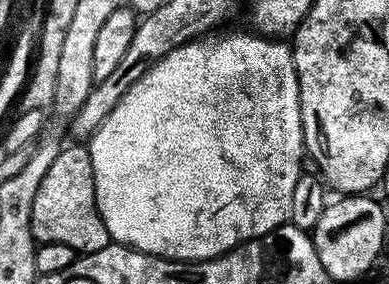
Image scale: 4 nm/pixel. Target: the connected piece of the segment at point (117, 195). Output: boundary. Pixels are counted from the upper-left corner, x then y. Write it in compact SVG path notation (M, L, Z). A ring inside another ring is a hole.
M247 30L242 31L219 36L216 40L199 38L169 50L125 91L124 96L113 110L110 110L99 128L91 133L89 147L95 179L95 201L114 243L128 244L130 248L139 252L164 256L167 260L211 260L214 256L225 254L247 240L261 238L290 221L293 190L296 189L301 173L299 163L305 160L299 109L299 79L295 59L291 53L292 45L279 38L268 38Z

